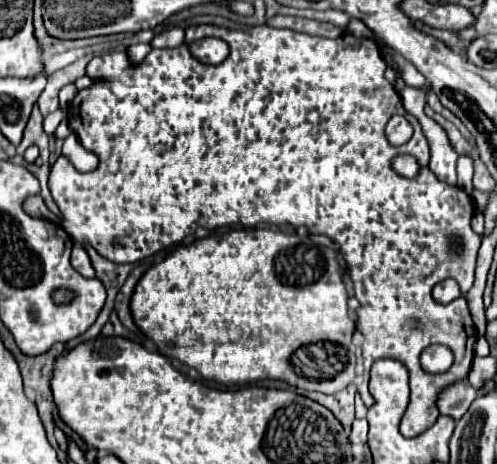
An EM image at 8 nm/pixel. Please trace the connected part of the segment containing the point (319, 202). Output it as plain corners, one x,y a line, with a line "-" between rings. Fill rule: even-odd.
268,24
262,26
254,26
248,30
226,30
220,26
188,26
186,34
190,34
190,42
200,38
200,36
216,36
222,38
224,42
228,42
230,46
230,54
228,58
218,64
218,66
208,66
198,62
196,58
192,58
192,54
188,52
186,46
178,46
178,48
170,48
170,50
152,50
140,64
132,64
128,62
128,52
110,52
104,56
94,56
90,60
90,64
86,66
86,76
92,78
92,86
80,90
70,108
68,108
68,124
70,128
76,132
76,136
80,136
80,144
90,150
92,154
98,156
100,164
96,170
92,172
84,172
80,174
72,162
66,156
60,156
52,168
50,168
50,176
48,176
48,188
50,194
54,198
54,202
58,204
60,212
62,212
62,228
74,238
74,242
80,244
90,244
100,256
104,256
110,262
116,264
124,264
124,262
138,262
146,256
152,256
156,252
160,252
162,248
174,246
178,242
182,242
186,236
194,234
200,226
202,228
216,228
216,226
232,226
232,224
242,224
242,226
256,226
260,222
266,224
290,224
290,226
308,226
310,234
324,234
328,238
332,238
332,242
336,242
340,246
340,254
346,260
350,278
354,282
354,296
360,302
360,308
356,310
358,314
358,322
356,328
364,334
364,344
362,344
362,356
364,356
364,382
358,386
358,392
364,400
366,406
372,404
370,392
368,392
368,372
370,366
380,360
380,358
394,358
398,362
402,362
409,372
409,388
410,397
409,404
404,413
404,418
400,422
400,432
406,438
418,436
424,430
428,430
436,418
438,418
438,408
436,408
436,396
438,392
468,376
472,358
474,358
474,350
470,350
476,344
476,328
474,322
470,318
470,310
468,310
468,302
466,298
456,298
450,304
438,304
432,298
432,288
436,282
444,280
444,278
454,278
460,286
462,296
470,290
472,282
474,282
474,268
476,268
476,254
480,248
480,236
472,232
470,228
470,218
474,214
472,208
472,200
470,196
458,186
448,186
444,182
440,182
432,170
428,168
428,160
430,160
430,150
428,150
428,142
426,136
422,134
420,122
404,110
404,106
398,92
394,90
394,86
384,78
384,70
386,70
386,60
380,54
380,48
374,40
360,40
354,38
350,34
342,34
336,40
328,40
328,38
318,38
318,36
308,36
308,34
300,34
294,30
286,30
286,28
272,28
-
395,114
404,116
412,128
414,128
414,136
402,144
402,146
392,146
386,140
384,128
386,122
-
400,154
410,154
418,160
420,172
410,180
400,176
394,168
392,168
392,160
-
460,236
464,242
464,252
460,256
450,252
450,238
-
430,344
444,344
454,352
454,364
448,372
442,374
430,374
424,372
420,366
420,354
426,346

